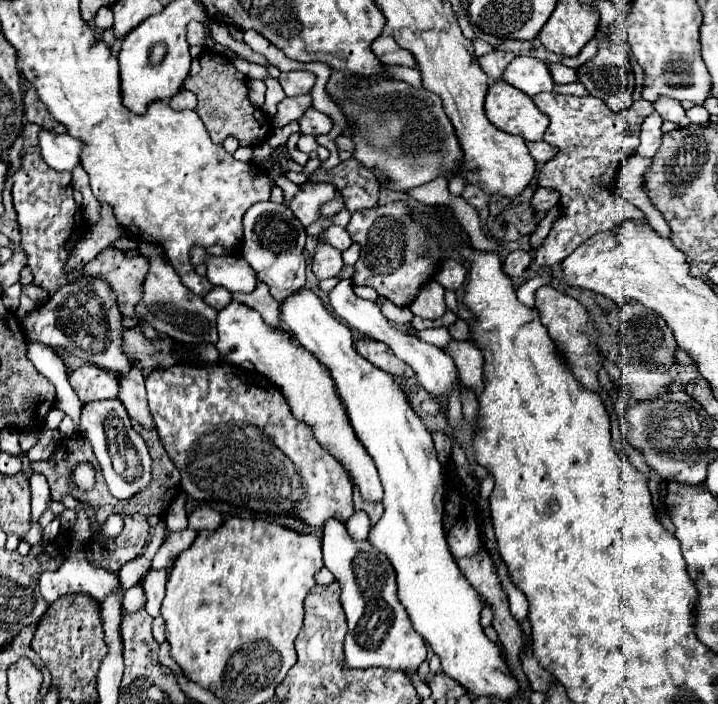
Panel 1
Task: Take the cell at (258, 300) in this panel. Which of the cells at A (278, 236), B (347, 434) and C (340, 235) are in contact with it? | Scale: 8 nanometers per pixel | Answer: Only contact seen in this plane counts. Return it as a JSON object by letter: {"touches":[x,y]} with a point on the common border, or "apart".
{"A":{"touches":[269,290]},"B":{"touches":[259,314]},"C":"apart"}

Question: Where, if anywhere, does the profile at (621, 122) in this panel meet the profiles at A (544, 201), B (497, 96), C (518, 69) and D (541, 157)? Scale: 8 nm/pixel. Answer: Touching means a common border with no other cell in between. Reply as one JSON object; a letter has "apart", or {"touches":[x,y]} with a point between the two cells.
{"A":{"touches":[551,189]},"B":{"touches":[542,113]},"C":{"touches":[542,92]},"D":{"touches":[554,147]}}

